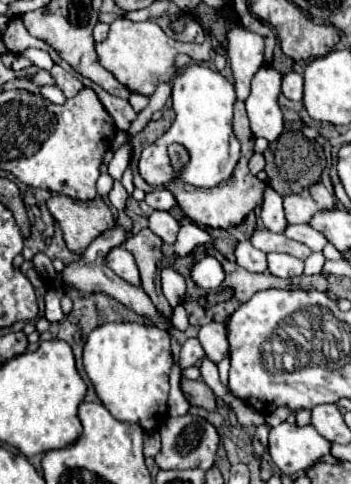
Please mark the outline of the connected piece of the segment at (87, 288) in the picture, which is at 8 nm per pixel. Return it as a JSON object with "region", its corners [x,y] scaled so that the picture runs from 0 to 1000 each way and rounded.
{"region":[[[339,440],[339,461],[333,461],[322,473],[288,481],[288,486],[248,510],[242,527],[231,527],[225,539],[214,539],[214,543],[202,543],[202,548],[191,548],[191,552],[179,556],[179,581],[197,585],[197,589],[208,589],[208,593],[225,597],[225,601],[242,601],[242,605],[293,605],[293,610],[311,610],[311,614],[333,618],[339,626],[350,626],[356,634],[379,638],[396,655],[419,655],[442,676],[470,680],[470,684],[487,684],[493,671],[447,643],[447,634],[430,626],[430,618],[413,610],[413,601],[407,601],[402,593],[379,593],[379,589],[356,585],[345,572],[333,572],[333,568],[305,552],[305,539],[299,539],[305,523],[311,523],[316,514],[339,510],[339,506],[356,498],[356,481],[362,481],[368,473],[373,473],[373,452],[368,452],[356,440]]]}

